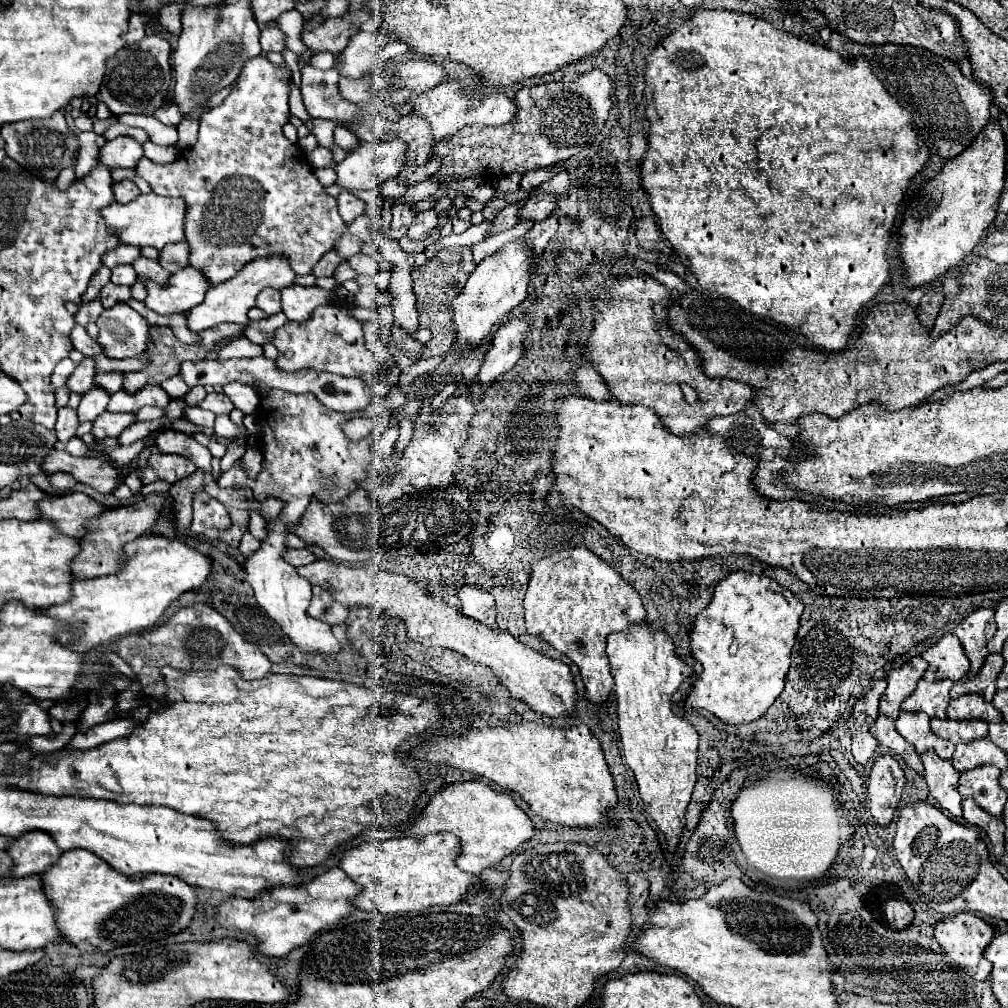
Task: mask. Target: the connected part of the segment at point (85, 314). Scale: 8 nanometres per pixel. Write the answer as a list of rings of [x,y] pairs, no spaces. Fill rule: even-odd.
[[[97,298],[97,300],[91,300],[91,302],[85,302],[85,304],[81,306],[81,310],[77,312],[77,324],[87,326],[89,322],[97,322],[97,318],[99,318],[99,314],[101,314],[103,310],[105,310],[105,308],[103,308],[103,304],[101,304],[99,298]]]

